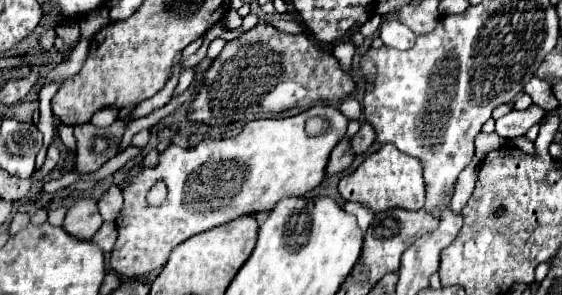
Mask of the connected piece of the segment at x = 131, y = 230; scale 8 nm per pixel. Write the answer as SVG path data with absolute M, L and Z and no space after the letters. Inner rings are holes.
M314 106L292 118L252 120L234 138L206 140L188 150L170 144L160 152L154 168L132 170L136 176L124 190L124 206L120 218L116 218L118 240L112 250L110 266L124 278L146 276L160 270L168 262L172 248L180 242L240 216L270 212L284 196L308 194L322 182L328 154L340 142L346 128L348 120L340 110L332 106ZM312 116L330 122L328 130L316 138L310 138L304 130L306 120ZM156 182L166 184L168 196L158 208L152 208L146 202L146 194Z

